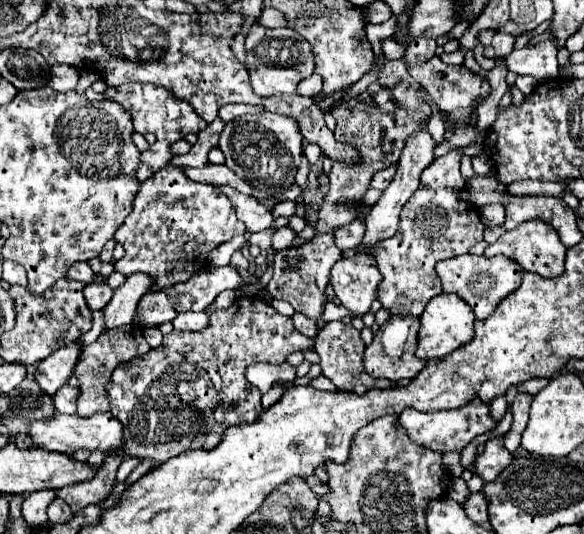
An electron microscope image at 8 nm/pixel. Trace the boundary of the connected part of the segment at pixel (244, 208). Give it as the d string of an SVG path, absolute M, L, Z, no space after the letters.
M218 186L232 202L234 206L234 212L238 216L240 222L244 222L244 226L250 230L250 232L260 232L264 228L270 228L274 218L270 214L270 210L266 206L260 206L254 198L250 196L244 196L244 194L238 194L238 190L230 188L230 186Z

